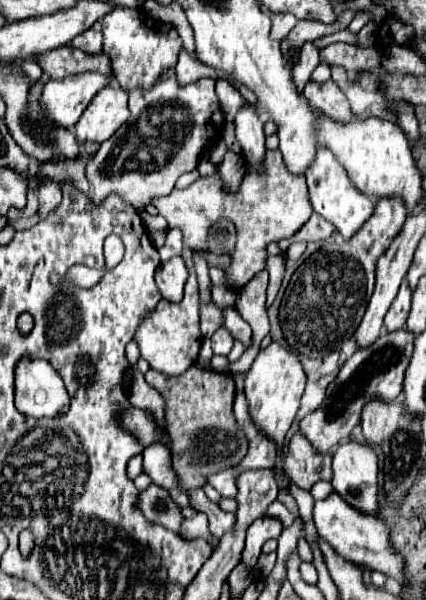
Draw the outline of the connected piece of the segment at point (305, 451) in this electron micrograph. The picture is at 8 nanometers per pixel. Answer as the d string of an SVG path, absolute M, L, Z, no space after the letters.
M294 433L288 443L284 469L294 485L310 491L316 481L332 479L332 453L318 453L302 433Z

